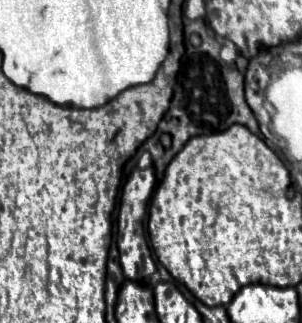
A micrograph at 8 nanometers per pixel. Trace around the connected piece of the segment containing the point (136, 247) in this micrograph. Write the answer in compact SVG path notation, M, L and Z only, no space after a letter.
M135 168L133 170L133 174L129 176L129 180L123 186L121 208L119 208L119 226L117 226L117 244L119 244L123 274L127 276L127 280L139 282L143 286L151 286L151 276L157 272L155 262L151 258L151 250L149 250L147 240L145 240L145 228L143 228L147 204L149 204L149 198L153 194L153 186L155 186L153 168L147 168L147 170Z

